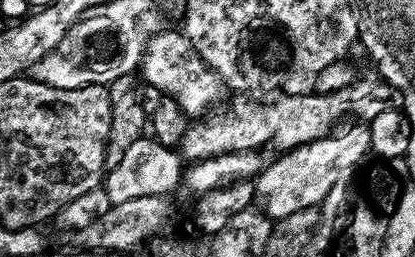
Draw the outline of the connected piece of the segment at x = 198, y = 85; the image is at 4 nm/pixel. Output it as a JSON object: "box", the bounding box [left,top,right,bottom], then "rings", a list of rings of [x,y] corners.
{"box":[141,27,225,119],"rings":[[[170,27],[164,28],[149,39],[143,52],[141,77],[146,84],[157,87],[168,98],[174,99],[184,114],[191,119],[202,118],[208,110],[218,106],[219,96],[225,93],[223,82],[203,62],[187,34],[182,31],[174,33]]]}

